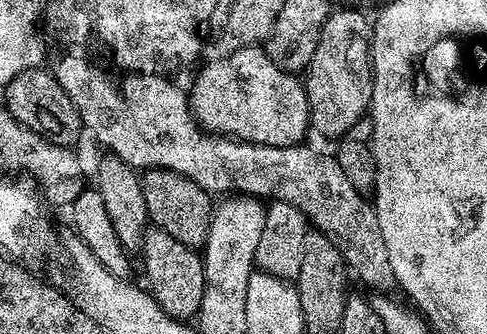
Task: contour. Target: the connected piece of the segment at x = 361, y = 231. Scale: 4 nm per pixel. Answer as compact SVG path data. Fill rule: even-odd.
M75 54L59 59L55 68L53 67L53 75L79 112L82 127L88 133L90 131L112 155L132 169L179 172L213 196L240 192L245 196L296 206L316 229L327 235L333 245L339 248L352 277L354 274L363 285L377 290L373 292L389 292L389 289L397 286L395 276L391 272L391 264L387 260L387 244L383 244L383 232L379 232L379 216L374 203L364 202L361 199L364 198L362 191L351 188L351 180L343 176L343 168L339 168L332 153L324 154L323 151L309 146L310 144L268 146L254 142L238 142L232 136L202 130L189 107L188 93L164 75L129 74L120 86L117 86L101 67Z

